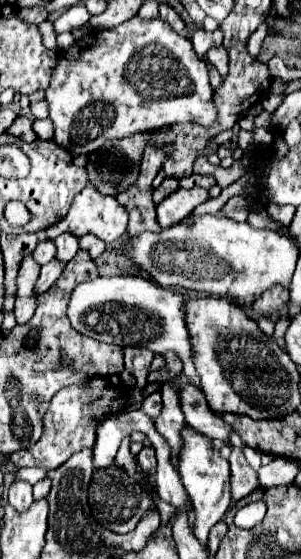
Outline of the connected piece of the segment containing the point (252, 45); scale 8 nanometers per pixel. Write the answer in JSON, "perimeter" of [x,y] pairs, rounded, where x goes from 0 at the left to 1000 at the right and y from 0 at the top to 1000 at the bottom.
{"perimeter":[[[864,45],[821,72],[821,88],[831,91],[837,102],[850,102],[864,95],[864,84],[870,84],[870,73],[877,66],[890,63],[890,45]]]}

